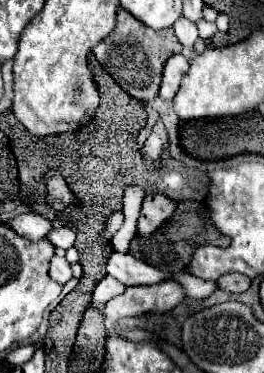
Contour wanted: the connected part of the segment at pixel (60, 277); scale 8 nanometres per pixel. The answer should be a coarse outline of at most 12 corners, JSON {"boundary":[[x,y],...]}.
{"boundary":[[64,257],[50,261],[48,273],[56,283],[72,277],[70,263]]}

